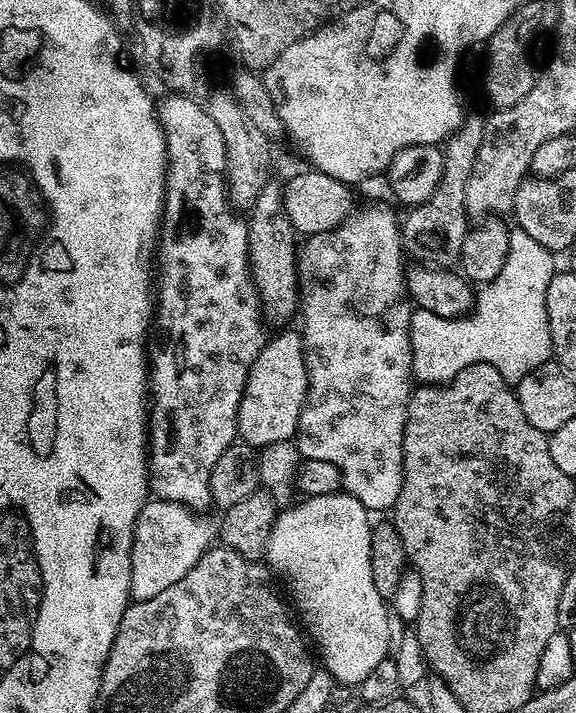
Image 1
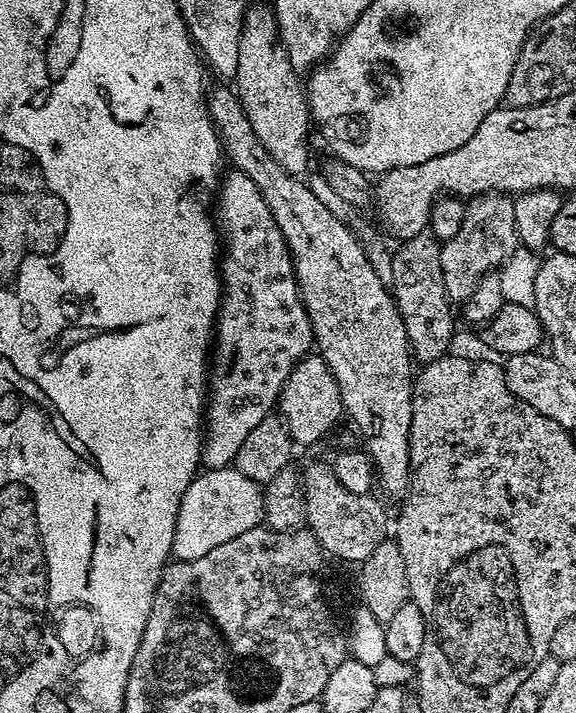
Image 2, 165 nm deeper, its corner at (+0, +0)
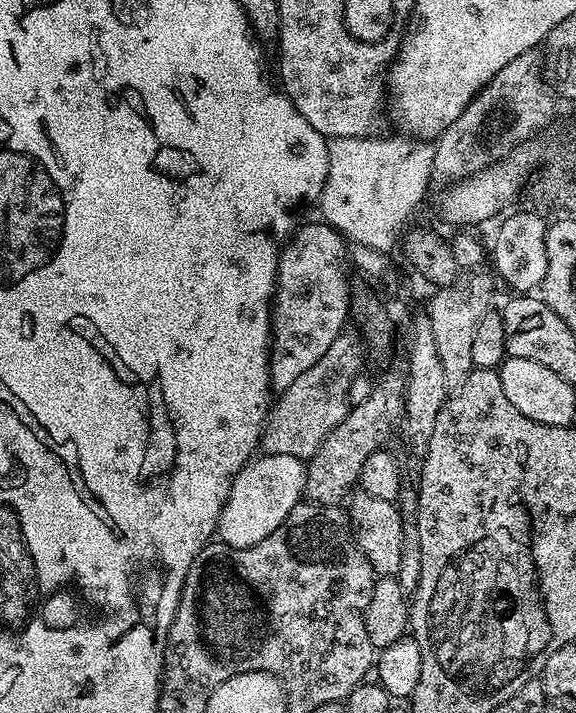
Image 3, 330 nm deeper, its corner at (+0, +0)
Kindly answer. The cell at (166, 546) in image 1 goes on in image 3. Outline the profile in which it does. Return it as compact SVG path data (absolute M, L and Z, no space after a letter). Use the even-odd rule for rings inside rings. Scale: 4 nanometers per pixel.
M260 454L249 460L232 480L228 501L224 503L216 523L219 539L232 548L245 548L262 542L262 538L274 534L274 530L286 522L290 510L301 503L305 482L305 461L288 454Z

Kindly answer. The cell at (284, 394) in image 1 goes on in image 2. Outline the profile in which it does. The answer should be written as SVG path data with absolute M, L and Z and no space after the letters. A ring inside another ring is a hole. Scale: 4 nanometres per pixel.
M318 354L305 356L291 371L290 378L280 392L278 412L285 421L288 435L299 447L316 443L333 428L340 416L343 417L341 391L338 390L337 380Z

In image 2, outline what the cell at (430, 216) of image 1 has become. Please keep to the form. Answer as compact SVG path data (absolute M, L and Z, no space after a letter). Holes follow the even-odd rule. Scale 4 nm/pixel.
M421 234L403 241L399 247L392 252L393 280L390 291L404 319L412 355L421 365L426 365L449 355L451 348L448 347L456 332L456 324L452 321L453 305L442 278L440 244L431 235Z

